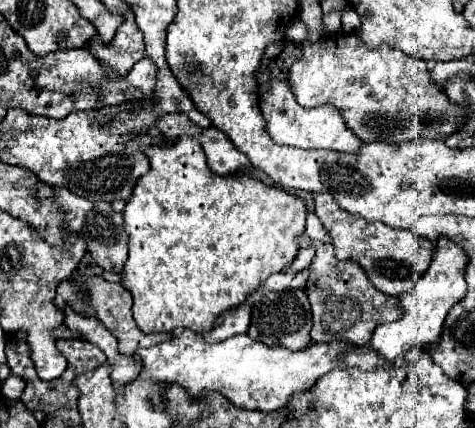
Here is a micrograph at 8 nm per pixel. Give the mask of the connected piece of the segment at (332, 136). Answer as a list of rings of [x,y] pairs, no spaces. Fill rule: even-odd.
[[[274,78],[266,92],[260,94],[260,110],[266,120],[266,132],[278,144],[290,144],[296,148],[328,148],[338,152],[358,152],[362,140],[346,128],[342,116],[334,110],[334,106],[324,104],[316,108],[302,108],[292,90],[288,80]]]

